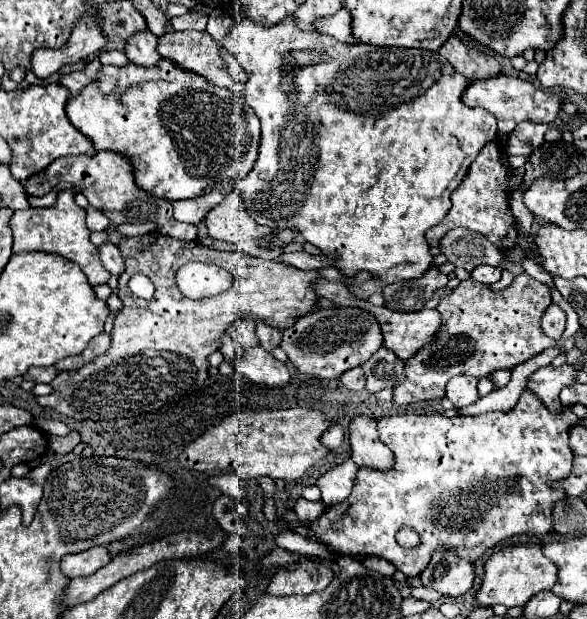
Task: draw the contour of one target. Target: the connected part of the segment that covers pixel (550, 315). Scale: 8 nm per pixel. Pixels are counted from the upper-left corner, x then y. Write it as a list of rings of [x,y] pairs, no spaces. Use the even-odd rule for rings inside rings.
[[[557,304],[549,306],[549,310],[545,312],[545,316],[541,320],[541,328],[545,330],[545,334],[549,338],[559,340],[563,336],[563,332],[565,332],[565,312]]]

